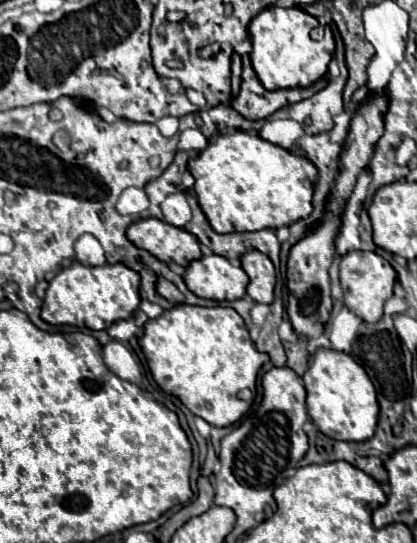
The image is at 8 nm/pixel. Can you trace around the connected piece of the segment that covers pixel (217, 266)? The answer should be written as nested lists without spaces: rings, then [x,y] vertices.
[[[219,254],[193,260],[189,266],[185,266],[183,280],[195,296],[219,302],[243,298],[249,282],[243,268],[233,266],[225,256]]]

